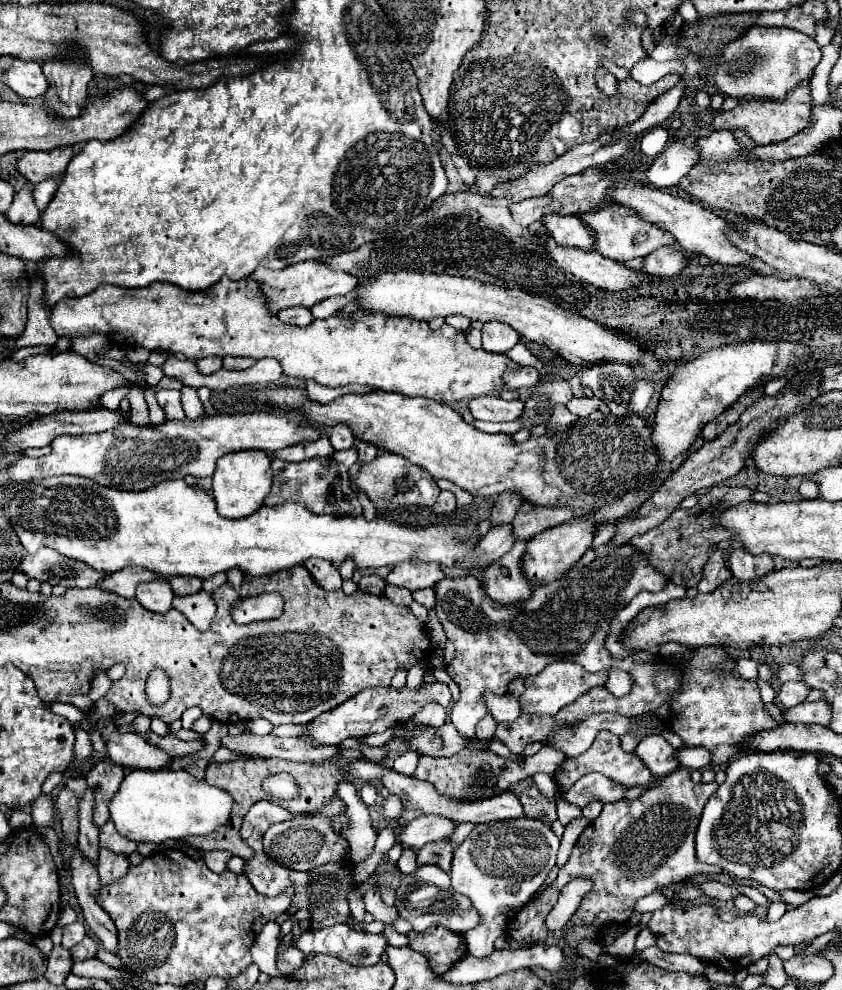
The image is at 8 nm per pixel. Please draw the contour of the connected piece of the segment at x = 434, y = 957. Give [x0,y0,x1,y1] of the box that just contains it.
[409,926,467,974]

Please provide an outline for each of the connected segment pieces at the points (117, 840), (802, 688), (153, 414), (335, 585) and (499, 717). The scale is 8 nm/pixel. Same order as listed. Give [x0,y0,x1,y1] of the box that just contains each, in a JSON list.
[[99,820,137,854],[777,682,809,708],[145,388,165,425],[305,558,341,590],[483,690,521,722]]

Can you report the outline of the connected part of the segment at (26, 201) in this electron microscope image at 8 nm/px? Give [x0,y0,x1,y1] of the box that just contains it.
[7,190,39,224]

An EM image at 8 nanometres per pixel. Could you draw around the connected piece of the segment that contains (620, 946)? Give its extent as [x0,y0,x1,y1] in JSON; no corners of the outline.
[609,930,635,958]

